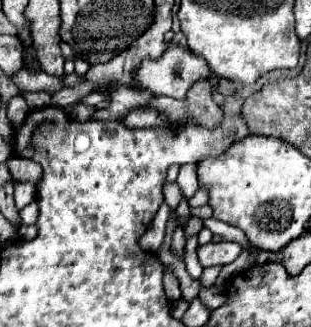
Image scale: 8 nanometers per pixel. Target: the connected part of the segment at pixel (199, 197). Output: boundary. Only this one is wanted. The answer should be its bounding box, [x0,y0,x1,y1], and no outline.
[189,187,209,207]

